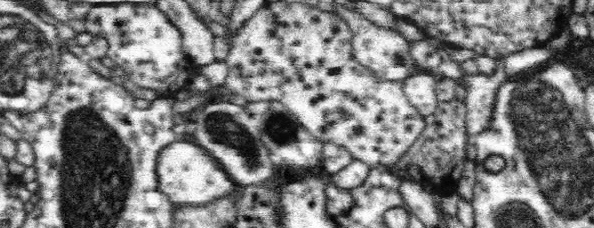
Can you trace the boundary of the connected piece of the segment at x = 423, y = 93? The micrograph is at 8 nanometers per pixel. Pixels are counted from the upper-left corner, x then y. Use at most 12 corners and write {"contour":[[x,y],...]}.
{"contour":[[433,75],[403,80],[403,93],[422,116],[439,103]]}

